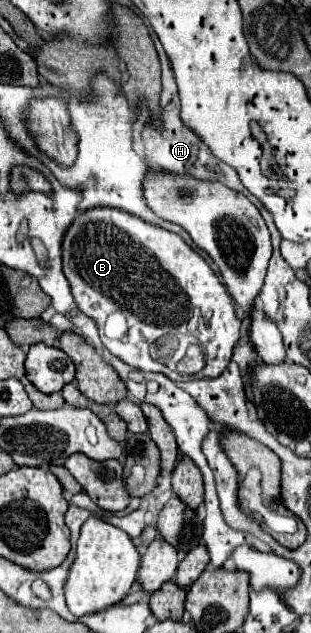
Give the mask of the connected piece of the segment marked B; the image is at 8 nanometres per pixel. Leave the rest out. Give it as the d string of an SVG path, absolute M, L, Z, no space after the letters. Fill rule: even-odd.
M94 207L80 213L62 239L62 269L72 287L72 295L78 307L96 321L100 339L104 347L126 365L140 369L140 371L160 371L172 381L192 381L192 379L206 379L218 377L230 363L232 349L240 339L240 319L236 317L232 297L228 289L220 283L214 275L210 265L190 249L176 233L164 231L154 227L140 217L128 215L124 211L112 207ZM192 317L198 317L198 327L194 335L204 347L206 365L196 375L182 375L178 371L168 369L166 365L154 361L150 357L150 347L156 343L158 337L166 335L168 329L186 327Z

